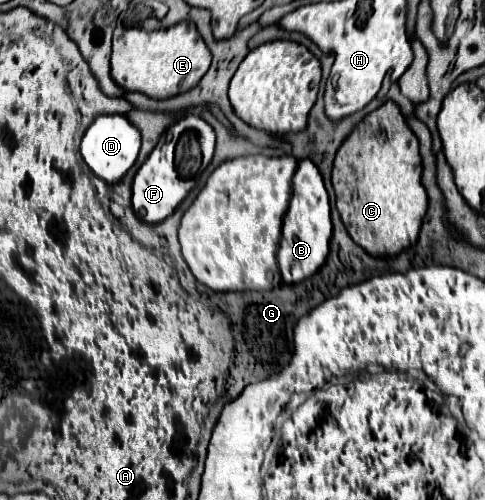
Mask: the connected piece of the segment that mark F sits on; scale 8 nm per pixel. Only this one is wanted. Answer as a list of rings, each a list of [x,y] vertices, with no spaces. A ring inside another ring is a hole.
[[[162,140],[158,144],[158,150],[156,148],[152,150],[152,154],[144,160],[144,164],[138,168],[138,172],[134,176],[134,182],[132,182],[132,208],[134,208],[134,214],[142,222],[158,224],[174,212],[174,208],[186,198],[186,194],[192,190],[192,186],[194,186],[192,178],[182,178],[176,172],[174,146],[170,146],[170,142],[166,142],[166,140]]]

